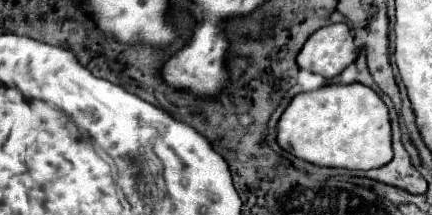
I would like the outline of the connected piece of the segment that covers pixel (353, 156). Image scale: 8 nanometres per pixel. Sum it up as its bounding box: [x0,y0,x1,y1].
[279,85,393,171]

